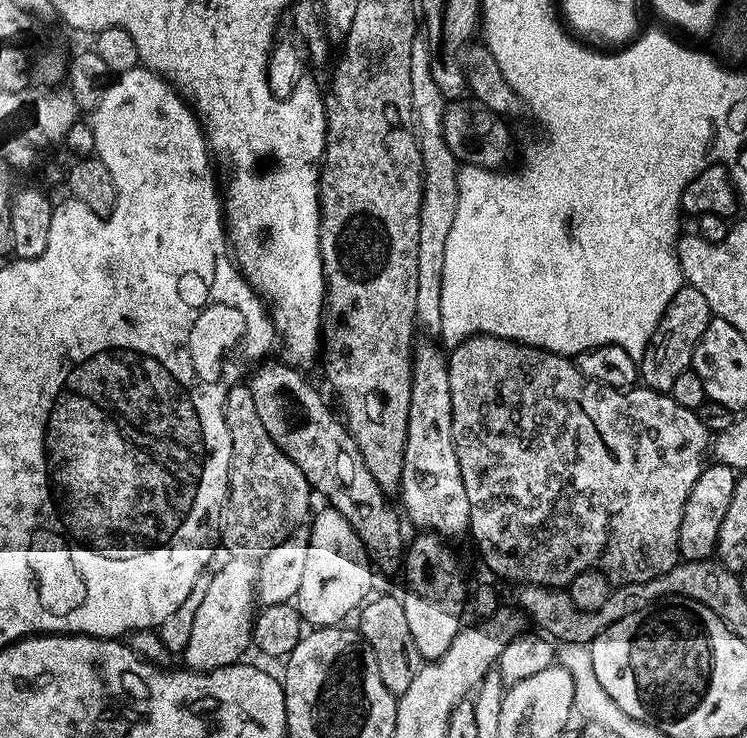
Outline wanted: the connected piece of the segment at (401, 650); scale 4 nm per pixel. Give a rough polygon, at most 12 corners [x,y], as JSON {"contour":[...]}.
{"contour":[[373,595],[358,631],[399,698],[422,658],[404,601]]}

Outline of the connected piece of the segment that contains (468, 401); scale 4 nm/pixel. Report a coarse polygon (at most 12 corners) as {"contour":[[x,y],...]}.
{"contour":[[471,336],[447,357],[484,564],[563,589],[681,559],[709,430]]}

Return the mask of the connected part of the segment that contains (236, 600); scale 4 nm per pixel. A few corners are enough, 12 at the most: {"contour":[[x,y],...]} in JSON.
{"contour":[[228,558],[182,659],[213,672],[252,644],[258,564]]}

